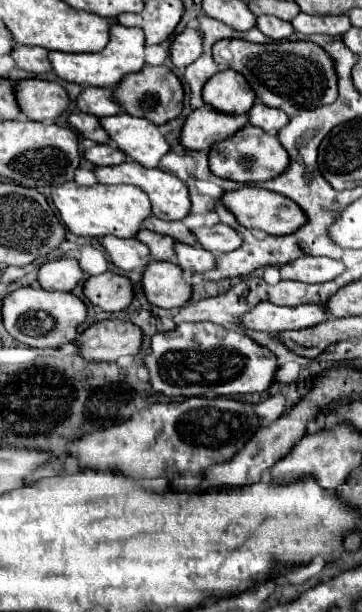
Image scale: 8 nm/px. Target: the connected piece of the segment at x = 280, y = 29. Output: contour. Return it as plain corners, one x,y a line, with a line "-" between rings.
260,16
260,18
256,20
256,26
258,26
266,36
270,36
270,38
274,38
274,40
286,40
286,38
290,38
292,32
294,32
290,22
284,22
284,20
276,18
276,16

